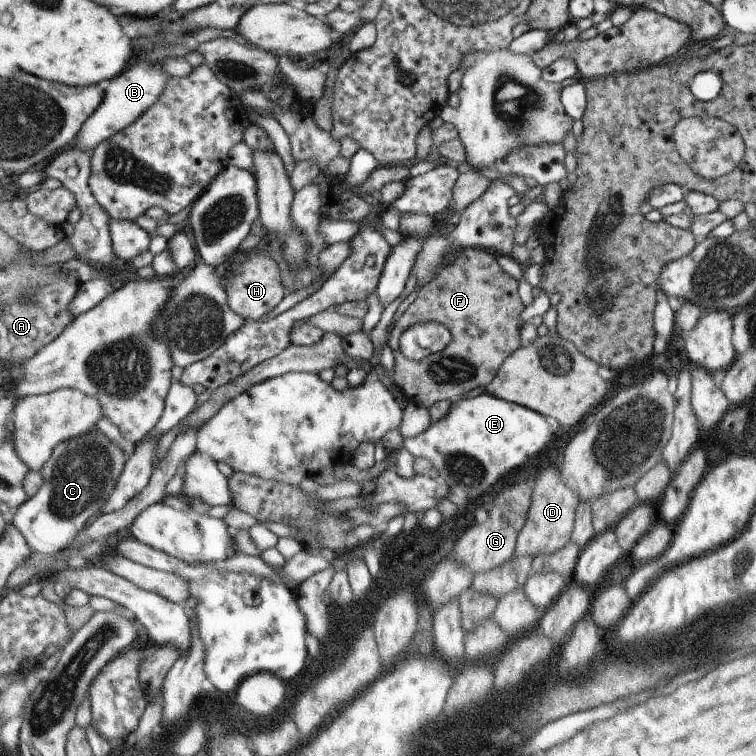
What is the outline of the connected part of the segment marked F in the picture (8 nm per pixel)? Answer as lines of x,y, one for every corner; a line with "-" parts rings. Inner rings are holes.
485,249
465,250
455,262
445,266
428,285
417,290
415,300
401,314
389,333
387,341
394,355
394,383
401,389
407,401
426,409
441,400
461,399
461,396
466,396
479,386
488,387
493,380
496,380
505,362
525,344
521,340
521,328
525,324
521,322
521,314
525,307
519,296
519,282
507,272
503,272
497,255
-
428,322
445,324
452,333
453,342
444,351
437,352
423,360
410,360
401,350
401,338
415,324

